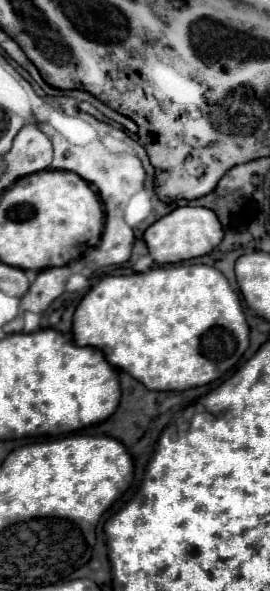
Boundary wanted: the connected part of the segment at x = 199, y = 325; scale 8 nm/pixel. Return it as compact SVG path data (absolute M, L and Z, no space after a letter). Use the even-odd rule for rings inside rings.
M182 264L156 266L142 274L102 278L78 304L72 332L78 346L94 346L102 350L112 366L122 368L148 390L184 392L196 386L206 386L232 370L248 348L250 330L240 298L220 270L202 264Z

